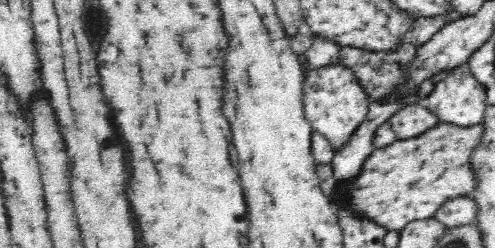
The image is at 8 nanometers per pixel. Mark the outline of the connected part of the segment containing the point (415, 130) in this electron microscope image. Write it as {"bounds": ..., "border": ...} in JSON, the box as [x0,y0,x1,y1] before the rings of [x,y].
{"bounds":[387,105,439,139],"border":[[[417,105],[396,111],[387,121],[393,127],[397,139],[417,137],[439,123],[435,115],[431,115],[431,111]]]}

